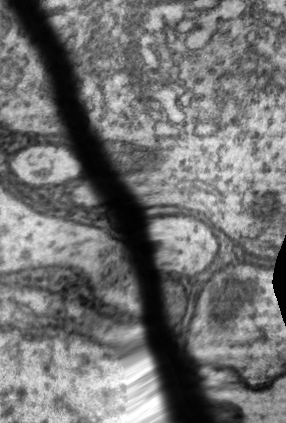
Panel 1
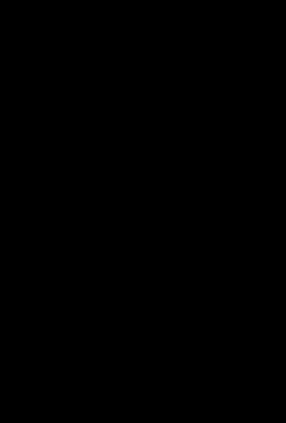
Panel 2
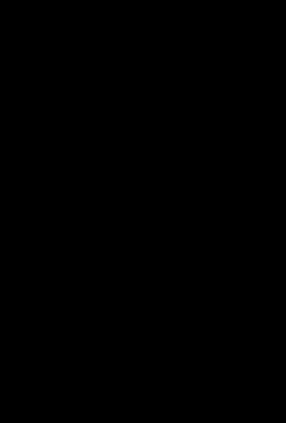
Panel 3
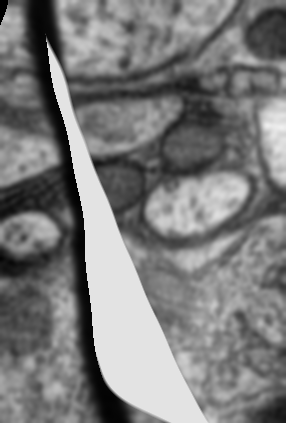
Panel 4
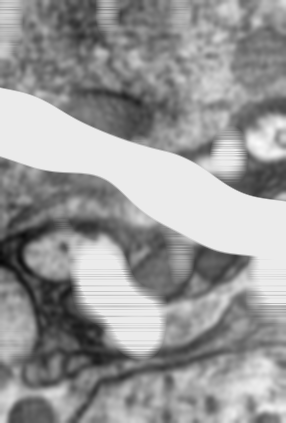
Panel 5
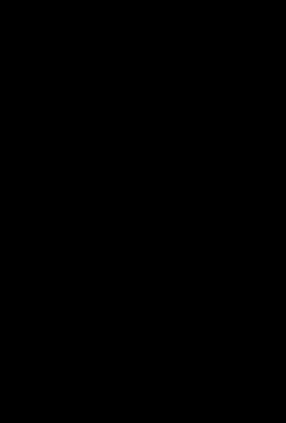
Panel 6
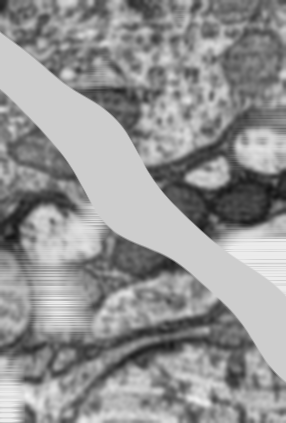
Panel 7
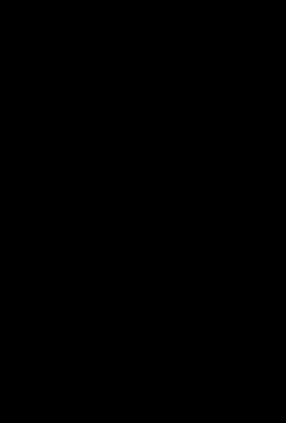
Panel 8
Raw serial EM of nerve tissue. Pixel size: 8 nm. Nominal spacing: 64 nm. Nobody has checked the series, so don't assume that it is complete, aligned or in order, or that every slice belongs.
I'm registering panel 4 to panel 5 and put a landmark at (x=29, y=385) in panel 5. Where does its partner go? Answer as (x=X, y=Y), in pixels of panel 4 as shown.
(x=271, y=72)

